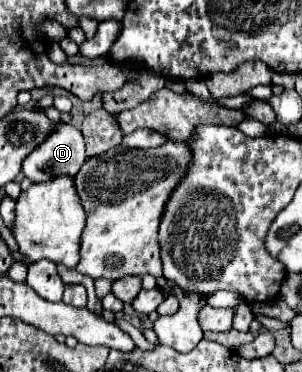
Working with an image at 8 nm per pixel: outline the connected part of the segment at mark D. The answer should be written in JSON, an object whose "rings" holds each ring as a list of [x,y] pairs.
{"rings":[[[59,123],[55,125],[55,131],[51,131],[51,135],[27,155],[23,161],[23,173],[33,183],[61,175],[75,177],[85,159],[81,131],[69,123]]]}

